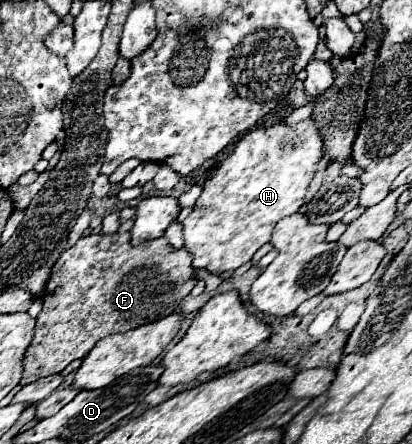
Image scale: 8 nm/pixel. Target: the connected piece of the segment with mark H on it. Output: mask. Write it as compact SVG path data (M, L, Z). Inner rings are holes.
M310 117L296 125L286 125L284 121L280 121L270 127L258 127L248 131L218 167L214 177L204 183L204 189L192 213L182 221L186 239L184 247L194 255L192 267L222 275L248 263L254 253L270 241L276 223L282 217L298 213L300 207L306 203L306 189L314 179L314 173L318 171L318 163L322 159L322 145L322 135Z

